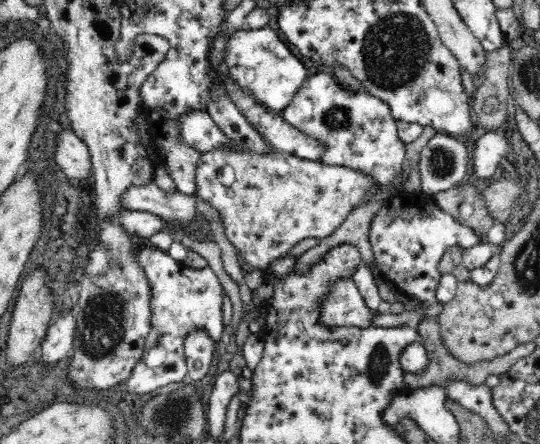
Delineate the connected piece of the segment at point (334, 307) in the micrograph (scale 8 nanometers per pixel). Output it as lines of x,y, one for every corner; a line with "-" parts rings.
339,282
323,306
323,322
327,325
351,325
361,328
379,327
377,314
369,309
354,282

